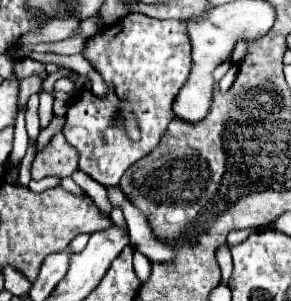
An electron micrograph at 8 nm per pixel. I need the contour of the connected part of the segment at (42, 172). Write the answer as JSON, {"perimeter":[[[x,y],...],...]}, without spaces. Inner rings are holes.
{"perimeter":[[[55,135],[33,163],[33,179],[69,177],[77,169],[77,163],[79,157],[73,145],[69,145],[63,135]]]}

